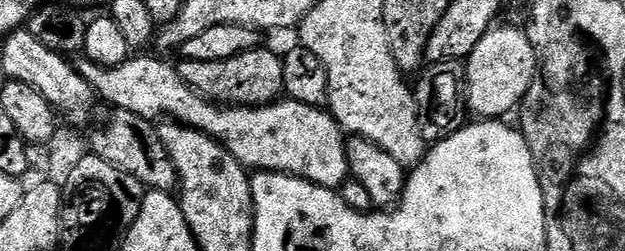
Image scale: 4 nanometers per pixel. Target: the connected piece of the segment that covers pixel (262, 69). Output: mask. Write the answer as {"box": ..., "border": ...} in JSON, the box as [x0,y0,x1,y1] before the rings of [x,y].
{"box":[176,48,284,105],"border":[[[264,48],[248,49],[242,55],[217,61],[181,60],[176,70],[190,88],[210,101],[225,105],[271,105],[284,93],[282,57],[279,52],[271,53]]]}

